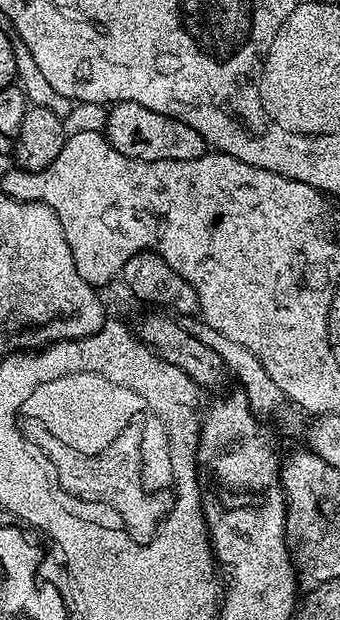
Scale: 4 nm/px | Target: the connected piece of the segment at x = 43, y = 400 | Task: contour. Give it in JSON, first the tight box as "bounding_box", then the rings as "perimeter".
{"bounding_box":[23,378,135,442],"perimeter":[[[63,378],[63,386],[39,386],[39,394],[23,394],[23,408],[27,410],[25,418],[43,422],[43,426],[49,430],[51,440],[79,442],[79,434],[87,434],[87,426],[103,426],[103,434],[111,434],[111,426],[127,426],[127,410],[135,410],[135,394],[119,394],[119,386],[103,386],[103,378]]]}

